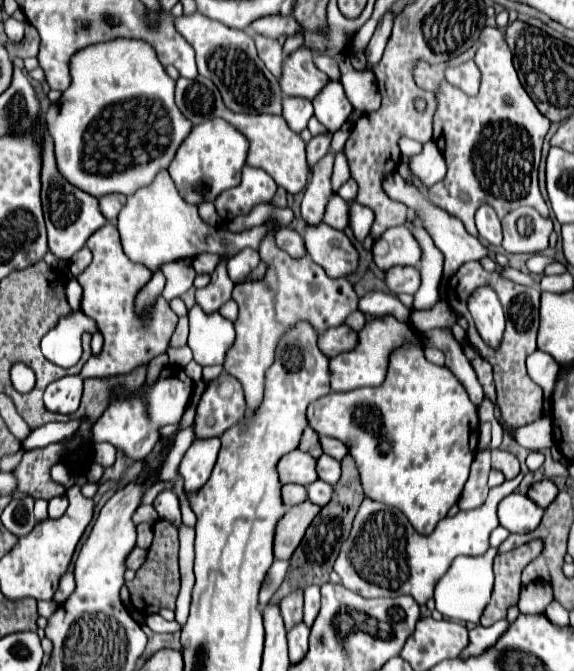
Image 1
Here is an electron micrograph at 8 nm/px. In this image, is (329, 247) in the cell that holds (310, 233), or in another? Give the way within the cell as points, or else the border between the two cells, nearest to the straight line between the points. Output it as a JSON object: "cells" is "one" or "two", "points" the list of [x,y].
{"cells":"one","points":[[317,245]]}

